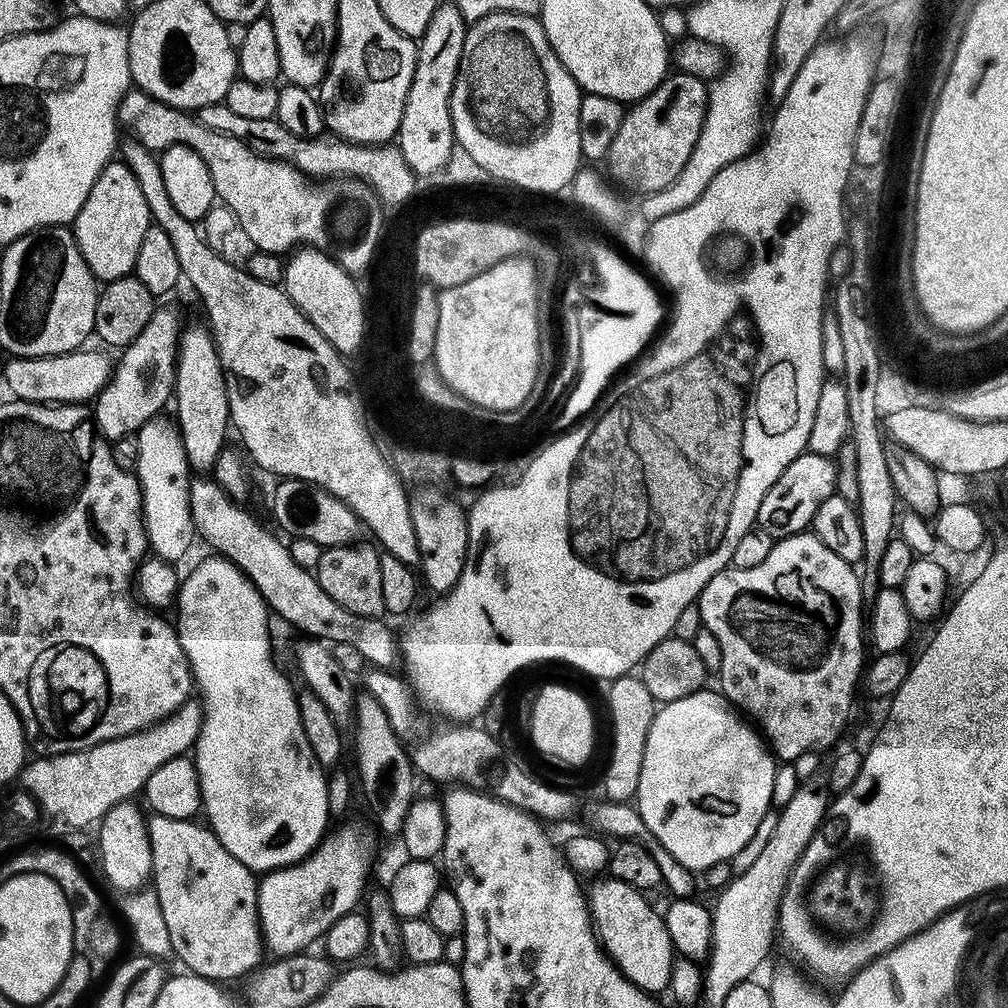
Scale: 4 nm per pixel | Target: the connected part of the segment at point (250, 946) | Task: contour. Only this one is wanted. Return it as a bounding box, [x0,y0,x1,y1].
[147,814,266,982]

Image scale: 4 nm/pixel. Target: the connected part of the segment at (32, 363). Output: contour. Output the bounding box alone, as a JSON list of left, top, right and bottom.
[4,347,114,404]

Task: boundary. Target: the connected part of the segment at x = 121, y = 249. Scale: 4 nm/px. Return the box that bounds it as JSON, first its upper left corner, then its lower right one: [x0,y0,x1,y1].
[74,159,149,282]

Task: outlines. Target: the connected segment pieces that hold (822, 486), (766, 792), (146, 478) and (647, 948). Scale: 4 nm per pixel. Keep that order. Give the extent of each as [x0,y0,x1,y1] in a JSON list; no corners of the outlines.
[[755,454,836,541],[634,690,778,872],[134,422,194,562],[587,878,674,994]]

